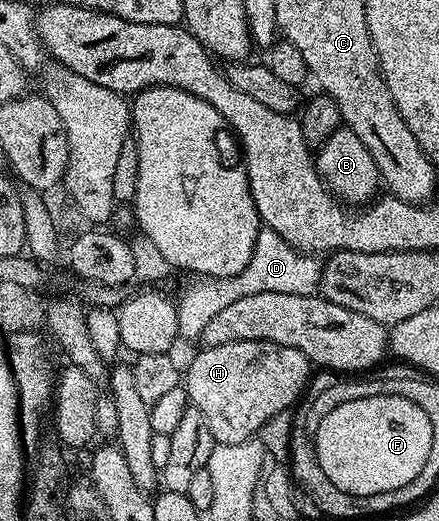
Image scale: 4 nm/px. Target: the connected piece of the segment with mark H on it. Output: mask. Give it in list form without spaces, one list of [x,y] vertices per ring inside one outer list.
[[[236,341],[228,345],[215,347],[203,346],[202,352],[184,371],[184,386],[191,404],[208,417],[208,429],[212,429],[215,443],[239,443],[245,439],[253,439],[258,430],[276,413],[291,410],[294,402],[307,390],[312,364],[296,349],[288,349],[284,345],[265,343],[264,341]]]

